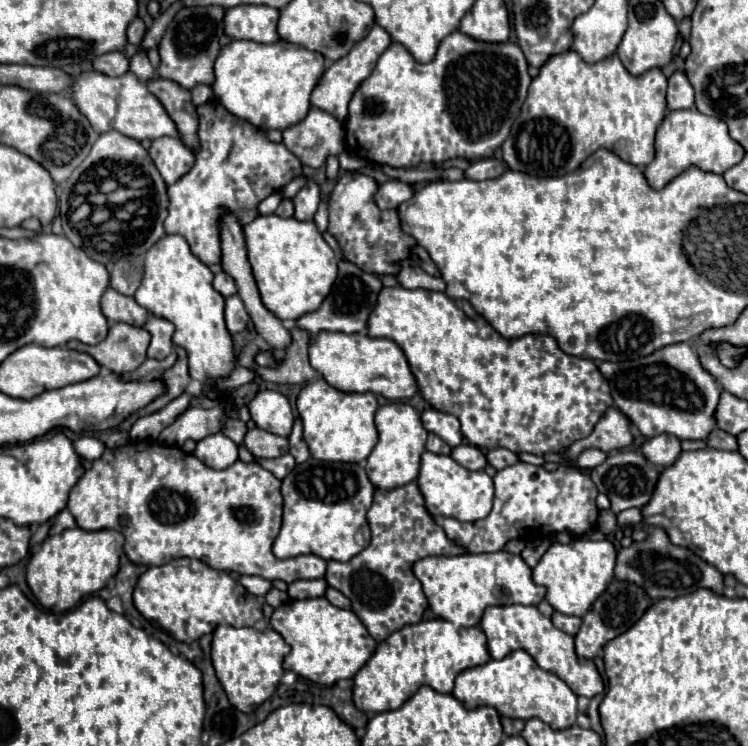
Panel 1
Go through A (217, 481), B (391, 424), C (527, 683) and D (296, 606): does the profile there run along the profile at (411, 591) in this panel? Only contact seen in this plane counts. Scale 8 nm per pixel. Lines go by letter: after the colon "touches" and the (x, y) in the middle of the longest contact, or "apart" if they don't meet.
A: touches (325, 570)
B: touches (395, 487)
C: apart
D: touches (363, 625)

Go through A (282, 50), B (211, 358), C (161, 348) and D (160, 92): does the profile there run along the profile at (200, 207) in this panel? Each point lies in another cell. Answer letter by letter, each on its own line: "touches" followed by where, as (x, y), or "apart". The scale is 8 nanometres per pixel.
A: touches (238, 116)
B: touches (189, 248)
C: apart
D: touches (196, 130)

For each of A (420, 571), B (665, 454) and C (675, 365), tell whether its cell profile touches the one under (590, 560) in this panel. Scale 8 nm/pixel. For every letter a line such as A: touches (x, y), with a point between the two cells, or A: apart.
A: touches (538, 583)
B: apart
C: apart

